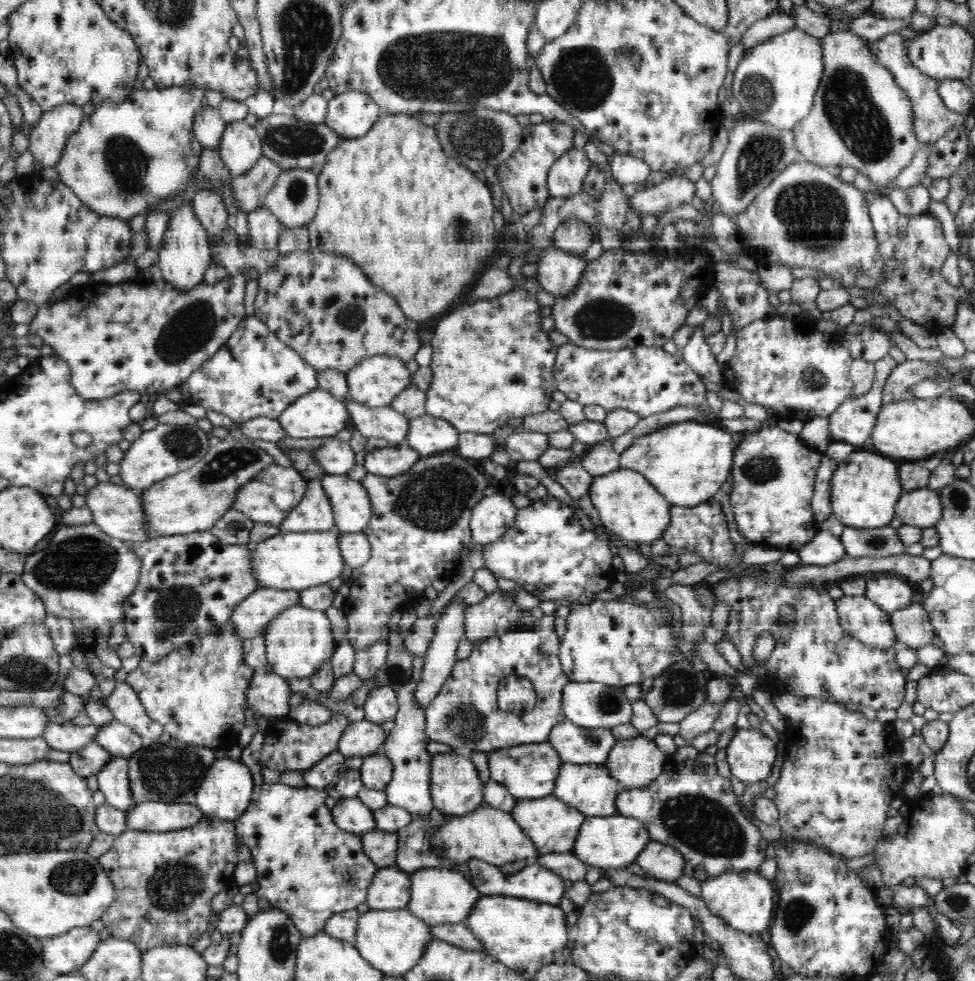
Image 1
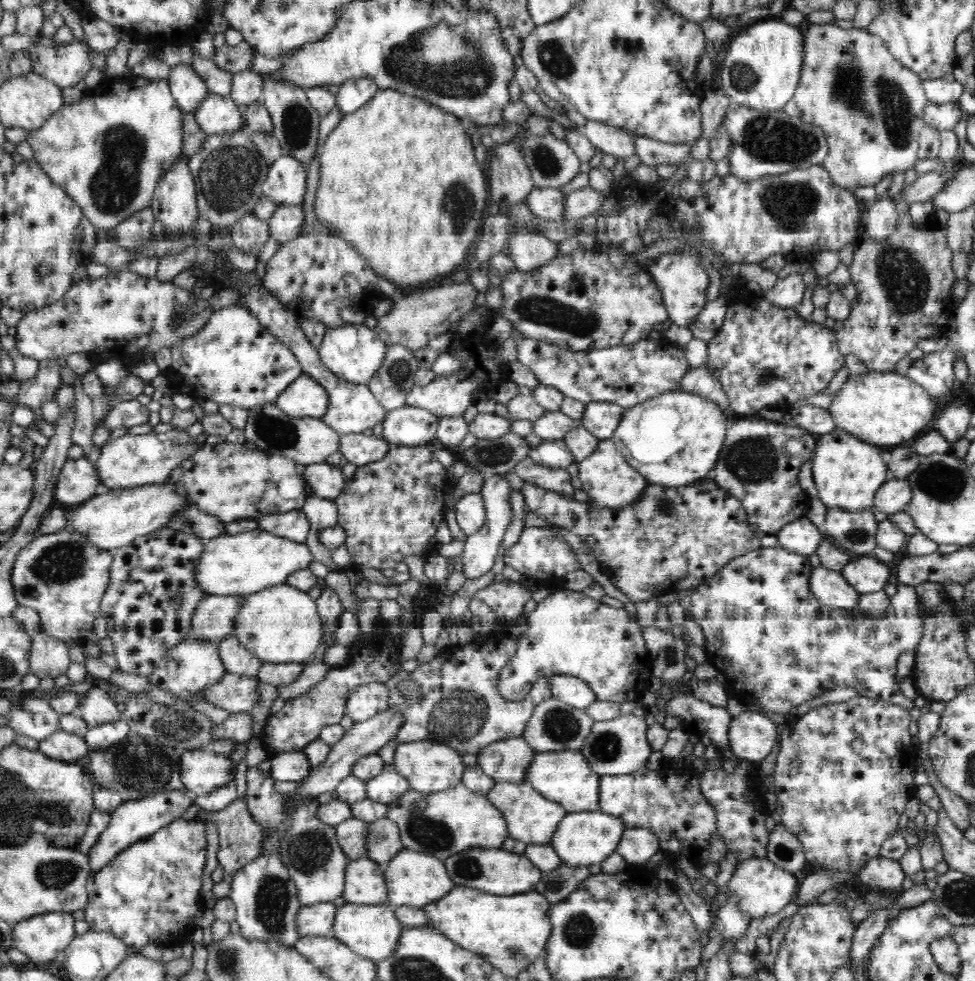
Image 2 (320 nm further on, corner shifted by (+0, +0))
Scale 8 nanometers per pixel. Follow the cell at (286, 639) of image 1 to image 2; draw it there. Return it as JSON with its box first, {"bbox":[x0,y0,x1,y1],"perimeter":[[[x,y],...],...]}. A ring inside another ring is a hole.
{"bbox":[230,583,323,663],"perimeter":[[[288,583],[245,595],[234,617],[230,636],[236,637],[264,663],[302,663],[312,658],[323,638],[322,619],[314,598]]]}

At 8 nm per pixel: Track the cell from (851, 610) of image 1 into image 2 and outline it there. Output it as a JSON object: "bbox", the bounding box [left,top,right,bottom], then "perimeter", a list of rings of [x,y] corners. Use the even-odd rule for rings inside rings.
{"bbox":[810,565,859,613],"perimeter":[[[821,565],[814,567],[810,576],[810,587],[812,594],[822,604],[857,613],[859,593],[842,576],[841,572],[824,568]]]}

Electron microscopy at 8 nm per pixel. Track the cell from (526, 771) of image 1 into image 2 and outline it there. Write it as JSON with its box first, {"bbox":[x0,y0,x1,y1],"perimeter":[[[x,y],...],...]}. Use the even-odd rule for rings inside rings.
{"bbox":[477,736,536,783],"perimeter":[[[520,736],[484,748],[477,755],[477,766],[495,782],[526,783],[535,756],[536,750]]]}

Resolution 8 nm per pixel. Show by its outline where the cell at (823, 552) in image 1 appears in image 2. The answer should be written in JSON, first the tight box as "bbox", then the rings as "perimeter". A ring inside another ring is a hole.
{"bbox":[775,517,826,556],"perimeter":[[[806,517],[785,524],[775,536],[780,547],[806,556],[815,553],[826,538],[822,528],[816,527]]]}

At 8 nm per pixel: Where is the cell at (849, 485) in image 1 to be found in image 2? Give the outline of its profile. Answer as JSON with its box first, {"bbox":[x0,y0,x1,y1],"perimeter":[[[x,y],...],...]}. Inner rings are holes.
{"bbox":[811,427,888,511],"perimeter":[[[838,427],[817,436],[817,440],[818,448],[811,463],[819,499],[826,507],[844,511],[874,508],[875,494],[887,481],[888,467],[883,461],[883,450]]]}

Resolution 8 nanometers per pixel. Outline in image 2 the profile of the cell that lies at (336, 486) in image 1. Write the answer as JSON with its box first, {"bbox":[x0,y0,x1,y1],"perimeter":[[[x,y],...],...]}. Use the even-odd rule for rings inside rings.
{"bbox":[301,462,347,499],"perimeter":[[[327,462],[301,467],[304,483],[310,484],[314,495],[320,498],[338,499],[346,487],[347,479],[337,466]]]}

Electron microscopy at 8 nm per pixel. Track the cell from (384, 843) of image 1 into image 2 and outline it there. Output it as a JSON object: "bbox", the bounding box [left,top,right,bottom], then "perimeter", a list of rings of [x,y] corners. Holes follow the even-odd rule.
{"bbox":[335,818,369,860],"perimeter":[[[356,818],[344,820],[335,826],[336,840],[348,858],[354,860],[367,856],[366,845],[369,835],[367,826],[367,822]]]}

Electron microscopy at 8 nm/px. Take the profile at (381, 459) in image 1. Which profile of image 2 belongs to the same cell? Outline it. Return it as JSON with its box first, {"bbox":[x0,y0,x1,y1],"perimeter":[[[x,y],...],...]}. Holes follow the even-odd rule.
{"bbox":[339,433,391,466],"perimeter":[[[363,433],[342,435],[339,442],[342,456],[346,458],[347,462],[356,464],[356,466],[384,458],[390,447],[391,444],[387,440],[374,437],[374,435],[367,436]]]}

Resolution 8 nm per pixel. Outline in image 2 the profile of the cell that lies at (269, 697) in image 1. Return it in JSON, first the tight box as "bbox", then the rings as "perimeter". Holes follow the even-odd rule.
{"bbox":[203,672,258,713],"perimeter":[[[227,672],[218,683],[206,690],[203,701],[230,713],[250,713],[258,700],[257,683],[256,677],[250,678]]]}

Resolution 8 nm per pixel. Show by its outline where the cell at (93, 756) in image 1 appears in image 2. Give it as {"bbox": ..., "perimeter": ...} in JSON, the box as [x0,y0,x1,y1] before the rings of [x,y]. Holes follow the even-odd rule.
{"bbox":[38,729,90,762],"perimeter":[[[58,729],[52,736],[38,744],[38,751],[52,759],[76,762],[82,756],[88,755],[90,748],[85,738]]]}

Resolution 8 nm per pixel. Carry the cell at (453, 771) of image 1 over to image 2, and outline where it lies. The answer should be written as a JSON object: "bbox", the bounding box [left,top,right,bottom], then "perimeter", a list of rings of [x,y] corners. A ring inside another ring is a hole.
{"bbox":[394,741,466,794],"perimeter":[[[426,741],[401,743],[394,754],[394,771],[408,779],[411,789],[432,794],[446,791],[457,784],[462,784],[462,776],[466,770],[462,755],[444,744],[432,744]]]}

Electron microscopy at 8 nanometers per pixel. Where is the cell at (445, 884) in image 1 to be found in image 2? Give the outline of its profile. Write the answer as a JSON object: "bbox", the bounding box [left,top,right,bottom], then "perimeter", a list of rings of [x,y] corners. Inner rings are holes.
{"bbox":[384,848,456,909],"perimeter":[[[408,848],[400,851],[387,862],[384,876],[387,882],[388,904],[395,907],[416,907],[422,909],[435,900],[442,899],[456,886],[448,876],[443,860],[428,853],[416,852]]]}

